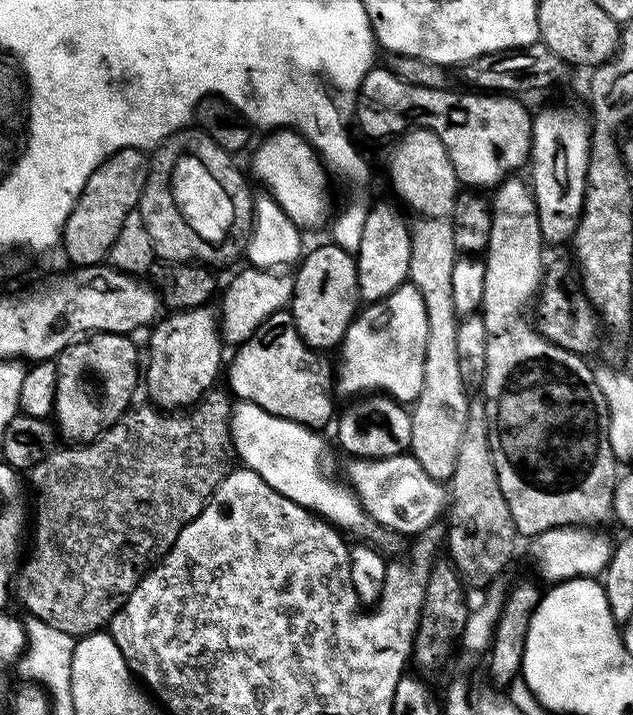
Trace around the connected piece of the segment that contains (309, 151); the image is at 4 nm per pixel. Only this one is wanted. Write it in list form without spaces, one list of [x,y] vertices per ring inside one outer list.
[[[276,130],[268,136],[260,145],[255,145],[256,153],[252,156],[252,168],[256,171],[256,176],[265,184],[267,191],[276,200],[278,206],[285,211],[285,214],[301,229],[316,228],[324,220],[324,215],[328,212],[328,200],[324,197],[324,176],[326,169],[321,158],[314,151],[313,147],[293,130]]]

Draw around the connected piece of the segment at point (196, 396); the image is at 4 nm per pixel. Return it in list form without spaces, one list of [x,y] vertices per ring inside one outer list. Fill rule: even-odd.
[[[189,308],[165,315],[151,329],[152,345],[148,348],[148,369],[143,369],[142,380],[148,383],[147,398],[163,410],[184,410],[195,405],[215,385],[216,375],[221,375],[220,348],[222,337],[218,320],[208,310]]]

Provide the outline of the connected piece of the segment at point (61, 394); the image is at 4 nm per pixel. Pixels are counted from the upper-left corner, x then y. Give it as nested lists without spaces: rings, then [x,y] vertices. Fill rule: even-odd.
[[[94,332],[77,339],[55,357],[58,386],[52,410],[61,437],[69,436],[72,442],[96,440],[101,432],[129,411],[136,380],[138,384],[136,348],[130,341],[127,335]]]

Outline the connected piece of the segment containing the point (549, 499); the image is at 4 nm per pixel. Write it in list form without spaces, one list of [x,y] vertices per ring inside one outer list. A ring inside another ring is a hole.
[[[504,456],[492,458],[492,461],[498,474],[498,486],[502,486],[506,506],[510,506],[514,526],[521,537],[533,538],[539,532],[550,530],[552,527],[598,526],[601,520],[609,519],[613,515],[612,498],[615,486],[598,486],[598,482],[606,482],[606,480],[590,478],[590,482],[586,482],[584,486],[580,486],[574,492],[558,490],[560,486],[544,486],[544,492],[542,492],[536,486],[524,486],[518,474],[510,470]]]

